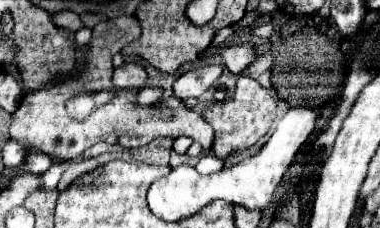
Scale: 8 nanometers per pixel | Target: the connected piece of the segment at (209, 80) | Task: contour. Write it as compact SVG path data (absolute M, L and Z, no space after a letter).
M209 65L209 67L189 71L173 83L173 95L179 99L199 97L201 93L207 91L207 87L215 85L215 81L221 77L221 73L223 73L223 65Z

